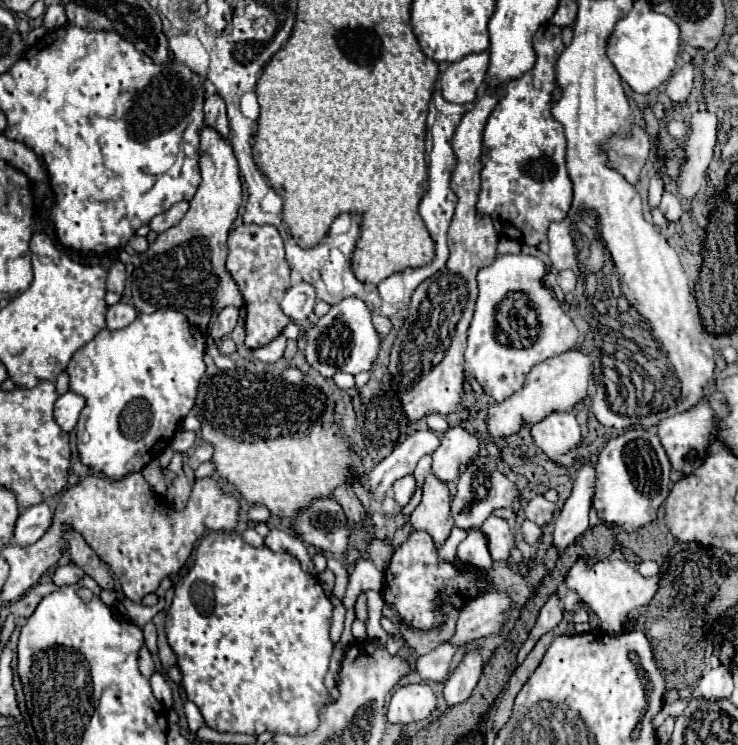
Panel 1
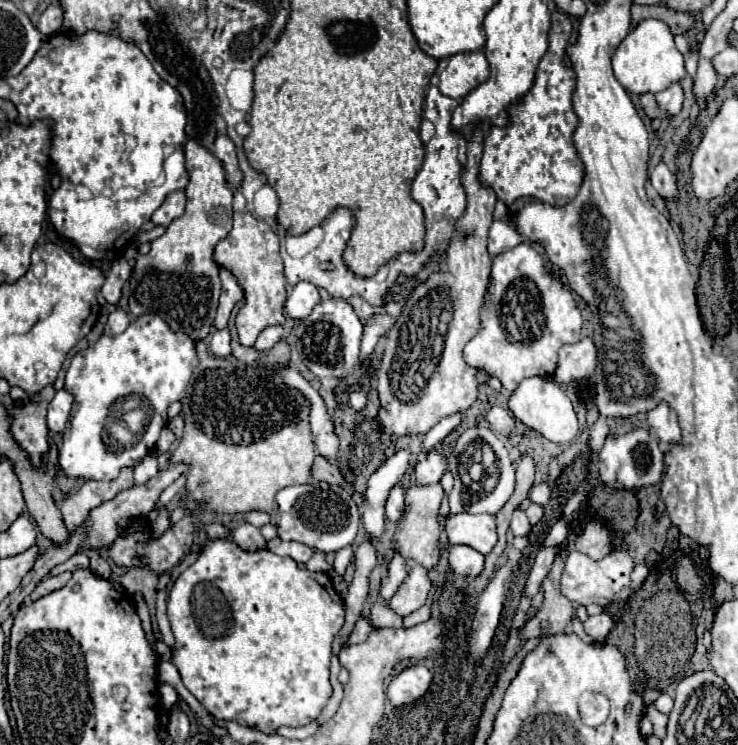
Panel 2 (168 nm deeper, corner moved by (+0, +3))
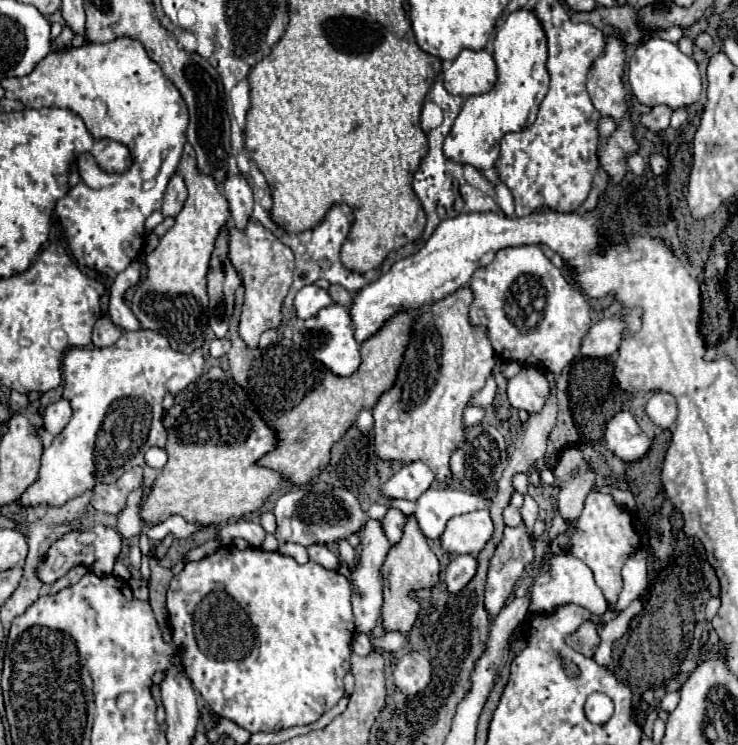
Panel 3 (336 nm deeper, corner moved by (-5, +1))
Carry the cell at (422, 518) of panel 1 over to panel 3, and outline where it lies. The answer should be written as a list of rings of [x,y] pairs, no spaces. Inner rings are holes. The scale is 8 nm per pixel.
[[[414,515],[406,517],[404,535],[402,539],[388,551],[388,557],[382,565],[382,581],[384,581],[384,605],[382,605],[382,619],[386,631],[408,631],[420,611],[420,605],[412,595],[412,591],[422,587],[434,587],[438,583],[440,575],[440,563],[438,557],[428,547],[428,541],[424,533],[420,531],[420,525]]]

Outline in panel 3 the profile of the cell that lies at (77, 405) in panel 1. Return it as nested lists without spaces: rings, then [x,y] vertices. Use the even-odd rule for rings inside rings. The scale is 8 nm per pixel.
[[[60,399],[60,401],[46,407],[46,411],[44,411],[44,427],[46,427],[46,431],[50,435],[58,435],[66,427],[70,417],[72,417],[70,403],[66,399]]]

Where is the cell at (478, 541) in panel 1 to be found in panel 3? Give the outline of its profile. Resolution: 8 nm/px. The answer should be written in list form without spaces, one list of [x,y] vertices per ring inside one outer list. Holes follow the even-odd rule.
[[[456,555],[446,567],[446,587],[450,593],[458,593],[476,575],[476,557]]]

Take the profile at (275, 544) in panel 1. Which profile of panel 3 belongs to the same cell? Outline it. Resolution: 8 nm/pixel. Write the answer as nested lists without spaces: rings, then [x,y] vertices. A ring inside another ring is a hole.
[[[312,545],[312,547],[308,547],[308,555],[310,555],[312,561],[320,563],[324,569],[338,569],[338,565],[340,565],[338,557],[326,545]]]

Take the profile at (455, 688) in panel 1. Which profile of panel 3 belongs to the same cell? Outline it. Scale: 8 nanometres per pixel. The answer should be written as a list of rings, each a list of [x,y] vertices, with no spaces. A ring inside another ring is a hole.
[[[524,525],[506,527],[504,539],[496,547],[496,553],[490,561],[488,581],[486,581],[486,611],[490,621],[506,605],[508,597],[514,591],[516,581],[522,577],[526,563],[534,561],[534,551],[530,545],[530,537]]]

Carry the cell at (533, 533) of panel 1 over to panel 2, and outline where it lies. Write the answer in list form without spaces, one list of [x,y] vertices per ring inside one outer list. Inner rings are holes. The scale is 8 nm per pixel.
[[[519,507],[511,515],[511,531],[513,531],[513,535],[529,535],[529,531],[531,531],[531,525],[527,521],[527,515]]]

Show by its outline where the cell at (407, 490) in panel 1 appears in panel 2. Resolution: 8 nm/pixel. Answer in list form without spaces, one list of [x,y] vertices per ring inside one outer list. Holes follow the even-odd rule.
[[[395,485],[387,497],[387,503],[385,503],[385,517],[391,521],[391,523],[397,523],[403,515],[403,507],[405,507],[405,489],[401,485]]]

